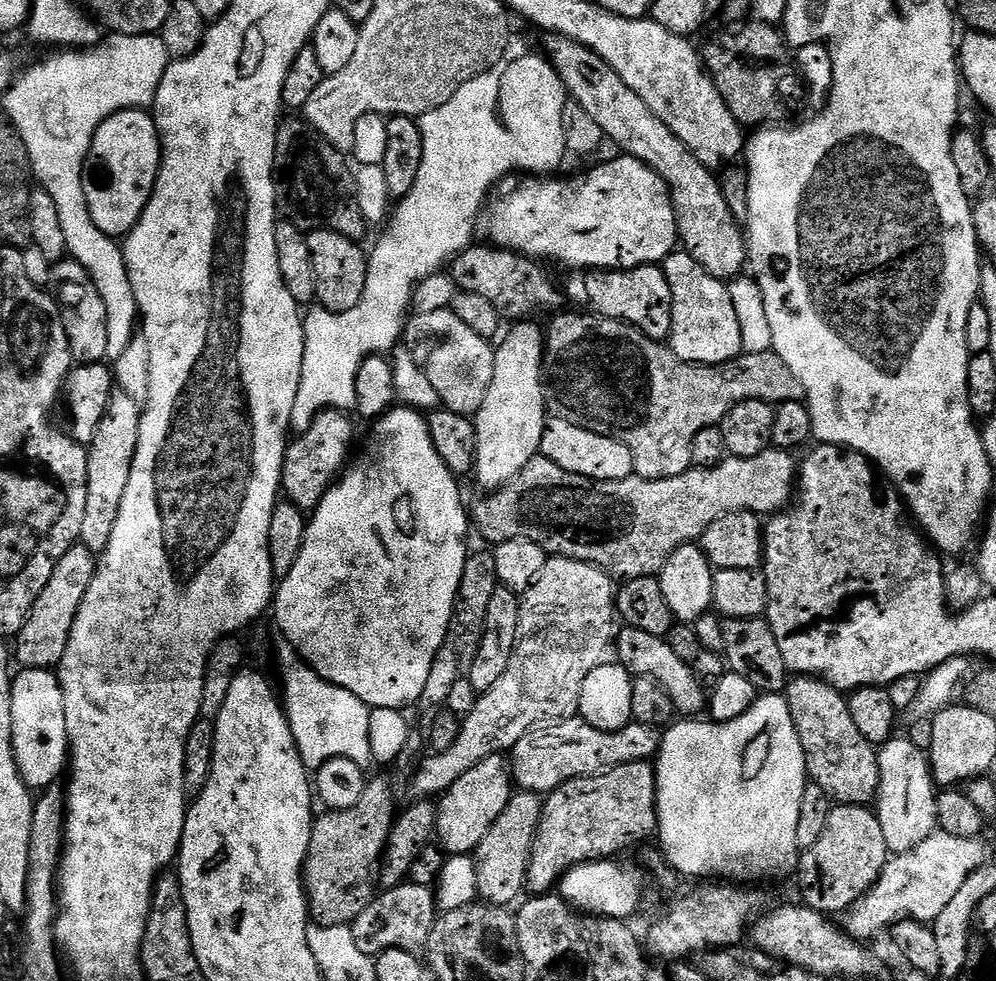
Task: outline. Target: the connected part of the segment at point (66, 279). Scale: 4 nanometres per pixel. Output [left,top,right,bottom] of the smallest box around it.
[50,258,107,365]

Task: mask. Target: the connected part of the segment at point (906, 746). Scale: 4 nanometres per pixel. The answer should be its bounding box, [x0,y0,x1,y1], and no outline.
[874,738,937,854]

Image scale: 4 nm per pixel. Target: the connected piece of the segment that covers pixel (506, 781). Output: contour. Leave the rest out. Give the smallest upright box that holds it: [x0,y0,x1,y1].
[435,755,514,857]

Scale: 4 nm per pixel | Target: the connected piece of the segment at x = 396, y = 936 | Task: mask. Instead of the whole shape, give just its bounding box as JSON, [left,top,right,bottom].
[350,882,437,958]

